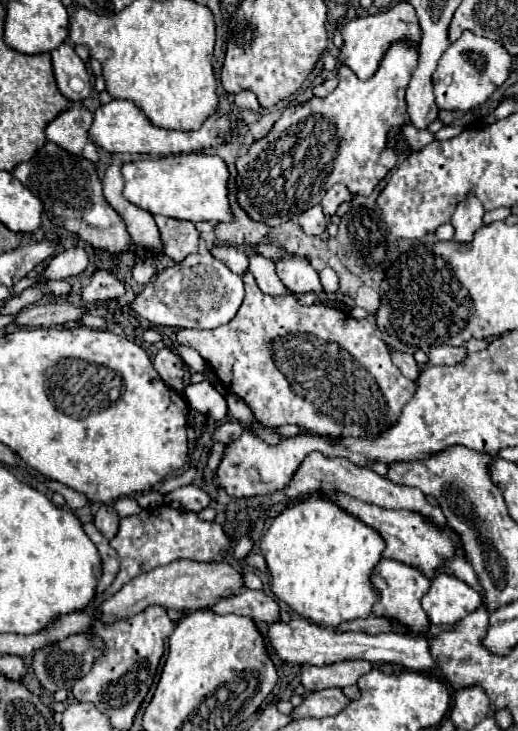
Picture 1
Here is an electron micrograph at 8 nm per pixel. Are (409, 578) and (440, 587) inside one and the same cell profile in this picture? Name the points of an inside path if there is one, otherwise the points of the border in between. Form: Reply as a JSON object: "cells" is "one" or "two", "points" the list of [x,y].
{"cells":"two","points":[[431,580],[431,588],[423,597],[421,605],[432,624]]}

